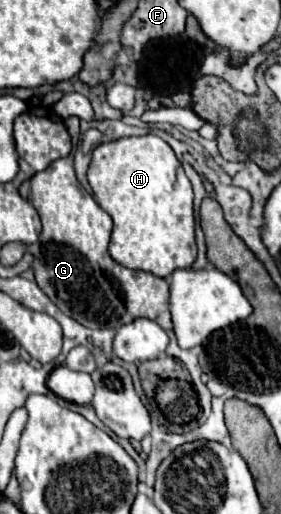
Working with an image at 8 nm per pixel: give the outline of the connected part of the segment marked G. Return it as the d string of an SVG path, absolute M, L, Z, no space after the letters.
M67 118L65 126L73 143L69 156L51 162L49 168L37 172L29 184L29 202L39 212L43 232L39 236L39 252L35 252L35 280L39 288L59 306L61 312L75 318L87 328L121 328L135 318L159 318L163 330L171 330L169 284L149 272L129 270L117 264L109 252L111 216L93 200L93 196L77 182L73 166L79 142L79 120Z

